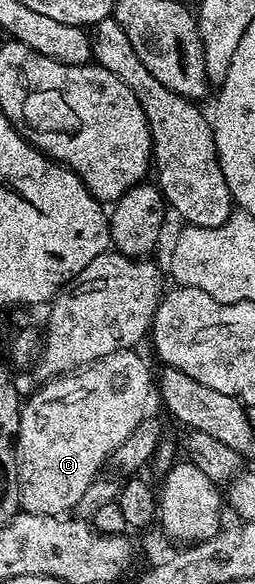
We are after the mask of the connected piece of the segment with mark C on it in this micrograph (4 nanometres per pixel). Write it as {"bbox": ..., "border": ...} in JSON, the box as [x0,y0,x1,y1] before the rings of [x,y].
{"bbox":[16,350,152,516],"border":[[[134,350],[125,352],[113,352],[104,358],[100,358],[96,362],[86,365],[85,368],[79,368],[78,371],[69,373],[64,376],[57,376],[55,380],[47,380],[41,385],[39,392],[34,392],[30,396],[30,401],[21,405],[22,417],[18,423],[18,438],[16,441],[16,451],[18,453],[18,499],[21,507],[25,511],[32,514],[48,514],[49,516],[61,516],[69,513],[78,505],[80,498],[84,494],[84,490],[88,490],[88,486],[94,480],[99,479],[102,463],[109,461],[114,455],[116,446],[120,446],[120,442],[124,442],[124,438],[128,438],[128,434],[132,434],[142,417],[147,415],[148,408],[146,403],[152,398],[152,372],[150,376],[150,368],[144,361],[138,357],[139,353]]]}

